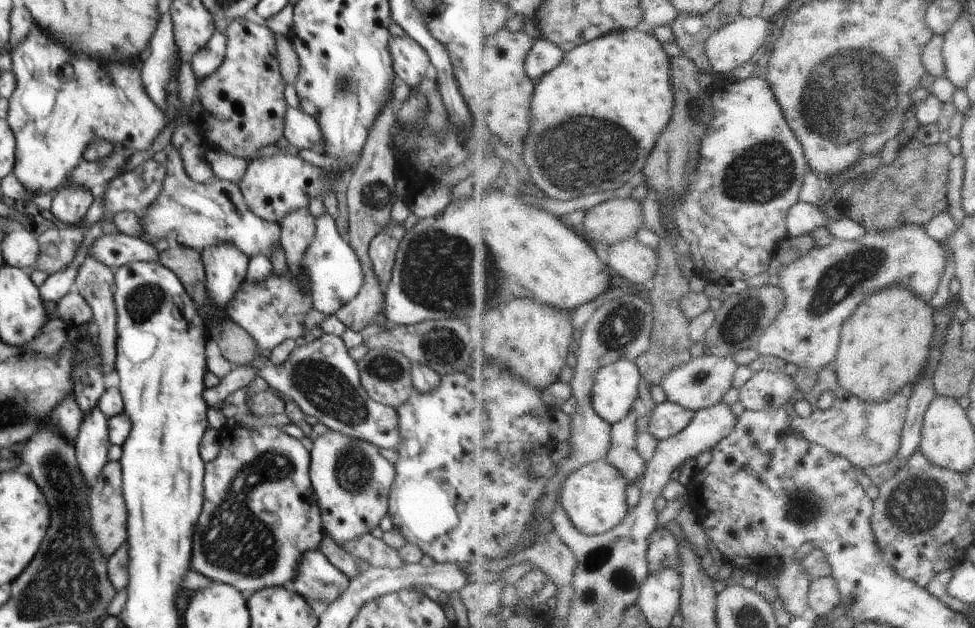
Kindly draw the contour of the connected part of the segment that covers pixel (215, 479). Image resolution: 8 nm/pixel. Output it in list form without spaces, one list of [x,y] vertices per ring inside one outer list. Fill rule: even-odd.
[[[234,425],[222,432],[220,442],[218,456],[209,463],[205,463],[204,510],[200,514],[198,532],[196,532],[196,538],[194,538],[194,560],[192,560],[192,568],[198,570],[200,574],[208,576],[210,580],[220,581],[234,586],[236,590],[242,592],[246,597],[253,592],[258,592],[258,590],[264,590],[264,588],[283,587],[287,581],[293,581],[296,578],[296,566],[298,566],[298,562],[302,562],[302,554],[304,552],[310,552],[310,550],[318,550],[320,542],[324,540],[325,535],[321,520],[321,510],[318,508],[316,494],[309,476],[311,461],[309,446],[305,442],[287,434],[280,427],[274,426],[246,428]]]

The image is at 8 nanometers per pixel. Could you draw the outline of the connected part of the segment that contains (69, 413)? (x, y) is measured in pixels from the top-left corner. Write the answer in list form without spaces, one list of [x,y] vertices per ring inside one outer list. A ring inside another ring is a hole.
[[[70,390],[70,394],[54,408],[52,414],[56,428],[60,430],[62,438],[70,444],[75,444],[83,416],[82,408],[80,408],[76,396],[74,396],[74,390]]]

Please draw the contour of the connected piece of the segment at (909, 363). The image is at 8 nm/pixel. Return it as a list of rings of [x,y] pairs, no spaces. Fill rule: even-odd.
[[[886,288],[858,308],[844,324],[837,360],[840,384],[872,404],[888,402],[908,384],[918,382],[934,334],[934,310],[912,290]]]

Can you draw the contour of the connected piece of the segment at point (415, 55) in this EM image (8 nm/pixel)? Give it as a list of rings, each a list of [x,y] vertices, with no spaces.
[[[408,35],[392,36],[389,40],[389,51],[397,81],[416,88],[425,78],[426,68],[430,64],[426,51]]]

